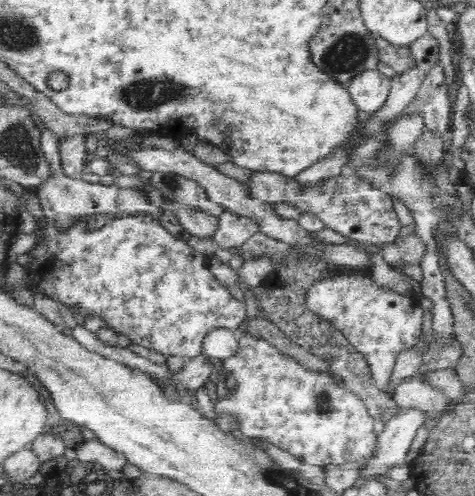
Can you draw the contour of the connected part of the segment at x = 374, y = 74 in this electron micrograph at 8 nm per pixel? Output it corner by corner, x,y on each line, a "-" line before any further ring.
376,69
352,78
347,88
356,106
372,115
385,108
391,86
391,78

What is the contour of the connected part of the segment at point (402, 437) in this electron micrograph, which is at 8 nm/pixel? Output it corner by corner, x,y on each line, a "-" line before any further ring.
400,410
385,424
378,435
378,444
370,459
360,467
359,476
364,480
376,480
386,476
392,468
405,463
407,453
416,436
416,430
427,420
419,410

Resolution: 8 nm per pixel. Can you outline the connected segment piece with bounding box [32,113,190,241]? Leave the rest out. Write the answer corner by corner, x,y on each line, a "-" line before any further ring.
32,113
34,121
38,123
38,129
42,131
41,147
45,154
46,162
48,162
49,175
46,180
43,180
36,188
36,192
39,198
40,206
45,213
45,220
51,224
58,232
64,234
68,232
72,226
76,224
85,224
96,214
100,216
106,216
106,218
115,219
122,218
129,214
134,214
136,211
144,211
144,213
158,218
162,222
162,226
168,230
173,236
187,241
190,234
183,230
183,226
179,224
173,225
169,218
167,218
162,212
155,206
148,204
145,200
145,195
140,190
134,190
132,188
120,188
114,183
112,185
102,185
101,183
92,183
83,181
80,179
70,178
64,173
64,167
62,167
61,156
59,153
59,147
57,146
56,139
51,132
45,130
45,126
41,123
41,120

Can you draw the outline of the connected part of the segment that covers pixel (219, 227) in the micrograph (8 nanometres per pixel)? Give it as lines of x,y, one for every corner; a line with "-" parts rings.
224,211
217,218
216,230
211,239
220,250
240,248
254,233
258,233
257,224
244,216

